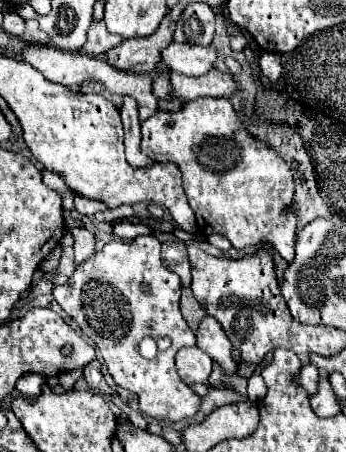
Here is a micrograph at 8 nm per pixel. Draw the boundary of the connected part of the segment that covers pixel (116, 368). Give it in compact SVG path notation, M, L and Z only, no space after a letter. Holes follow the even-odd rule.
M154 235L106 243L102 251L76 267L66 285L54 285L54 299L98 347L114 383L138 395L140 411L160 423L178 423L192 419L202 403L200 395L178 377L174 365L176 351L194 347L196 337L178 307L180 277L162 265L160 245ZM146 335L168 337L172 345L154 359L144 359L138 353L138 343Z

